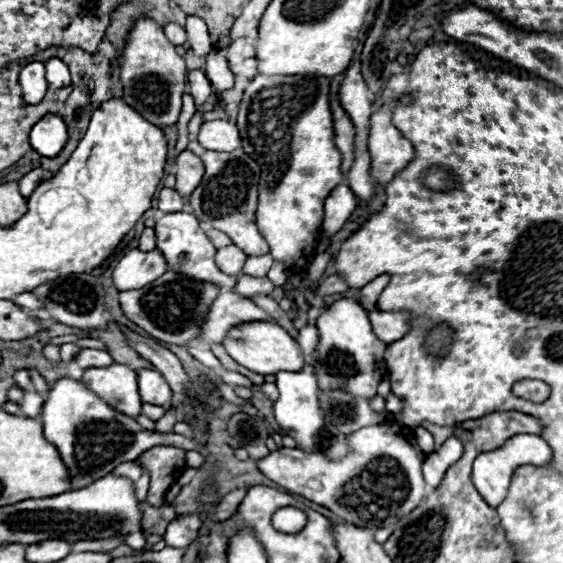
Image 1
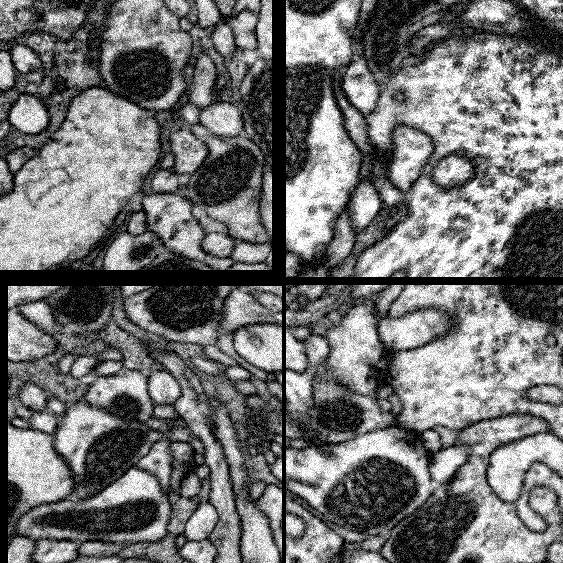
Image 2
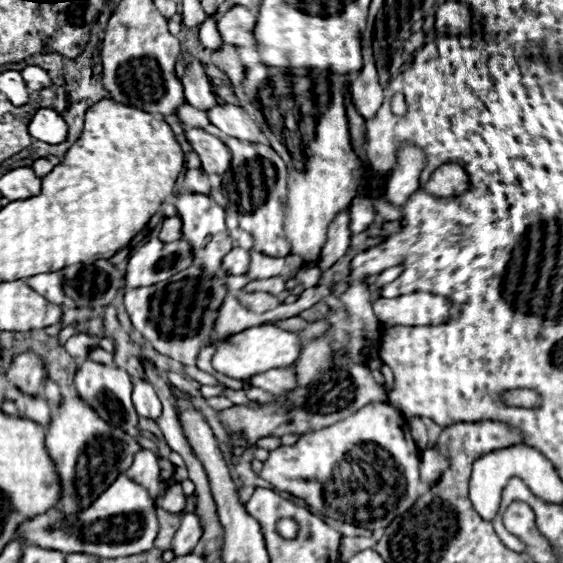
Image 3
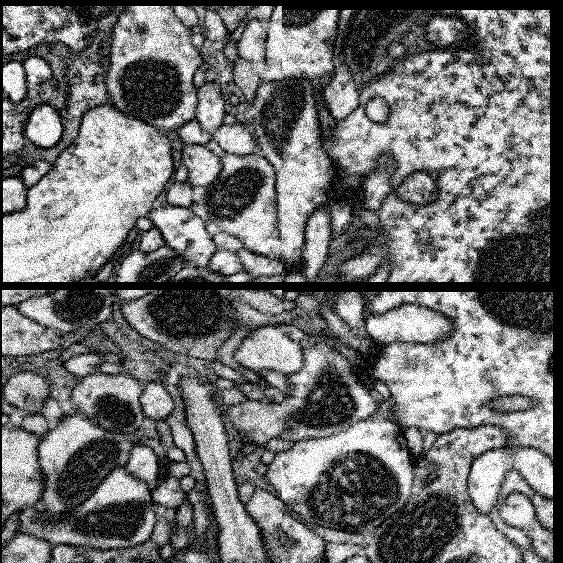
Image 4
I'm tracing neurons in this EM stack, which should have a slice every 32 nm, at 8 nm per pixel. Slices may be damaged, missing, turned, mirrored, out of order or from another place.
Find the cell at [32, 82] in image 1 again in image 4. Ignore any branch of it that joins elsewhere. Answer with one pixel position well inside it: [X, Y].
[12, 79]

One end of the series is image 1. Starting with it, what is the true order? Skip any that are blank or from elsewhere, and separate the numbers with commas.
1, 2, 3, 4

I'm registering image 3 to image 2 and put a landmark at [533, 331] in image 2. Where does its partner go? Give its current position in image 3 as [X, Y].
[524, 326]

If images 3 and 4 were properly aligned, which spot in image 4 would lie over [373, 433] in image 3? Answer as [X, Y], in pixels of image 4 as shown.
[367, 447]

